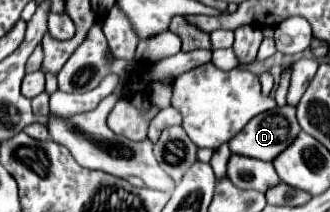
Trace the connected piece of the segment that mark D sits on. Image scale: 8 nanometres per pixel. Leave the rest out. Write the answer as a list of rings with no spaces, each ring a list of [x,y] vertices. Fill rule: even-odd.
[[[282,106],[282,110],[262,112],[254,116],[244,126],[244,130],[228,142],[228,146],[234,154],[268,162],[286,150],[298,132],[300,126],[296,120],[296,108]]]

